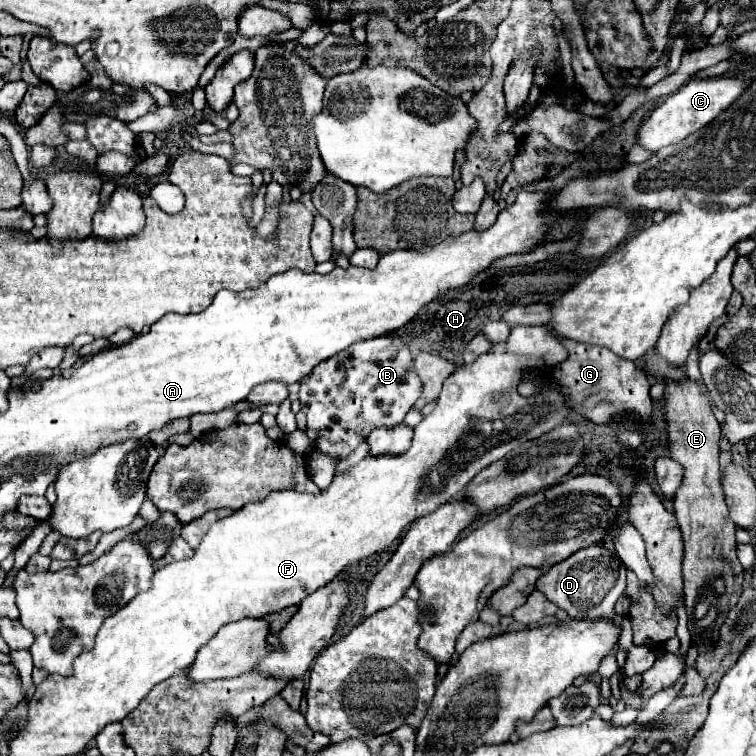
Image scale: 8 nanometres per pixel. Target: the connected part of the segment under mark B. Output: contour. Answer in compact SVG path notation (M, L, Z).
M383 335L379 339L367 339L367 343L355 343L347 351L341 351L339 355L333 355L331 359L325 359L315 367L309 379L301 383L299 389L299 401L301 411L307 415L307 435L313 441L315 449L319 449L323 455L329 455L333 459L347 459L375 427L395 427L399 425L407 411L413 407L413 403L421 395L421 381L413 371L413 357L409 349L395 337L395 335Z

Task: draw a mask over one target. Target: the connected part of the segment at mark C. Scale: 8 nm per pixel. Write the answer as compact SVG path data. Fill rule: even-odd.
M715 77L715 79L691 79L677 93L663 99L663 103L645 119L639 131L639 143L649 151L659 151L661 147L675 145L683 141L687 135L703 129L717 115L721 115L731 103L735 103L751 85L753 79L737 79L737 77Z

